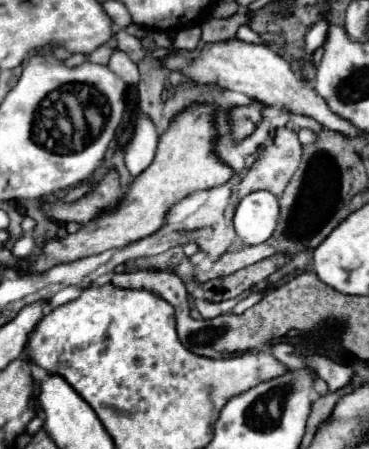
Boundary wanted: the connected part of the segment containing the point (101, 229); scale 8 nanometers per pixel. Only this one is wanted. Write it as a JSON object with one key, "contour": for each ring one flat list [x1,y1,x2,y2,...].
{"contour":[[195,104,189,106,185,112,181,112,171,122,169,130,161,134,153,162,131,182,129,190,123,196,123,202,119,202,115,210,107,210,107,214,99,214,95,222,83,224,75,234,47,240,41,246,39,256,29,258,27,270,31,274,47,272,57,264,101,254,109,248,121,248,135,240,141,240,157,232,165,224,165,214,173,204,177,204,195,190,207,190,225,184,233,176,233,170,225,166,213,152,213,138,217,136,217,132,211,118,213,118,213,106,209,104]]}

